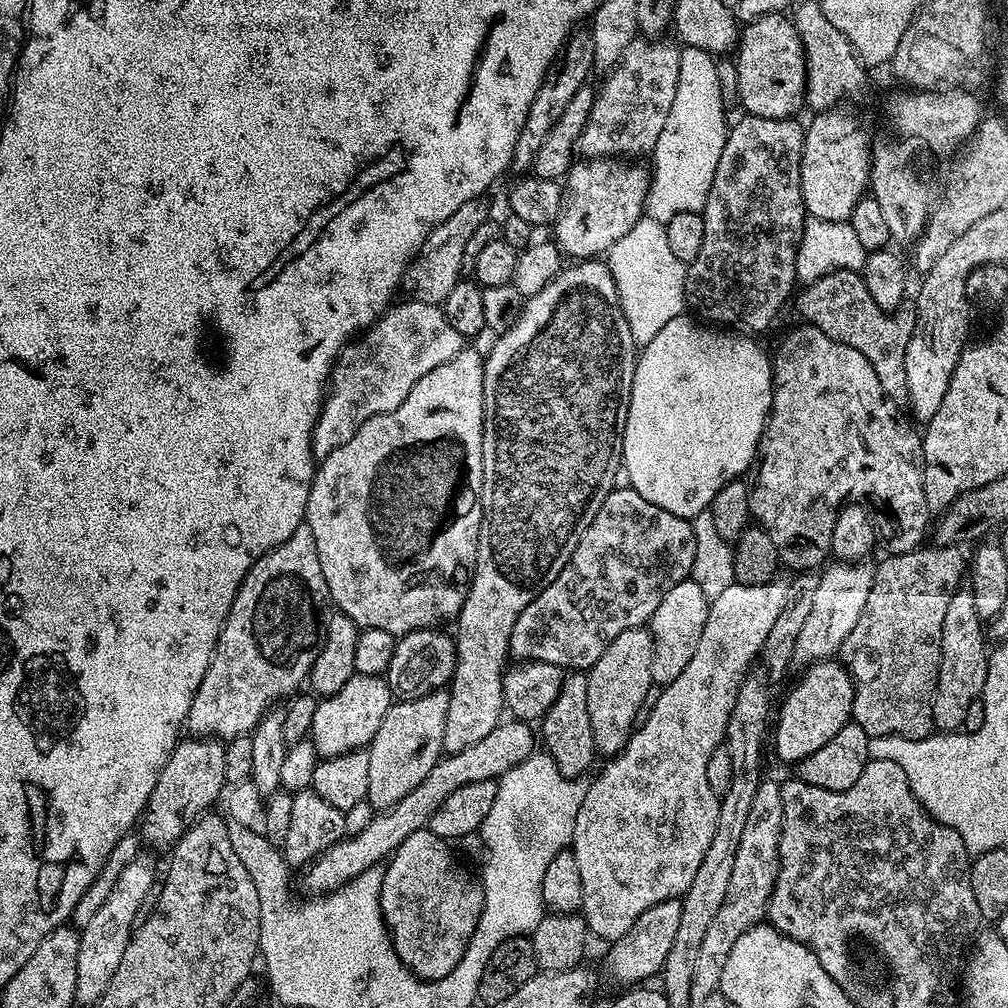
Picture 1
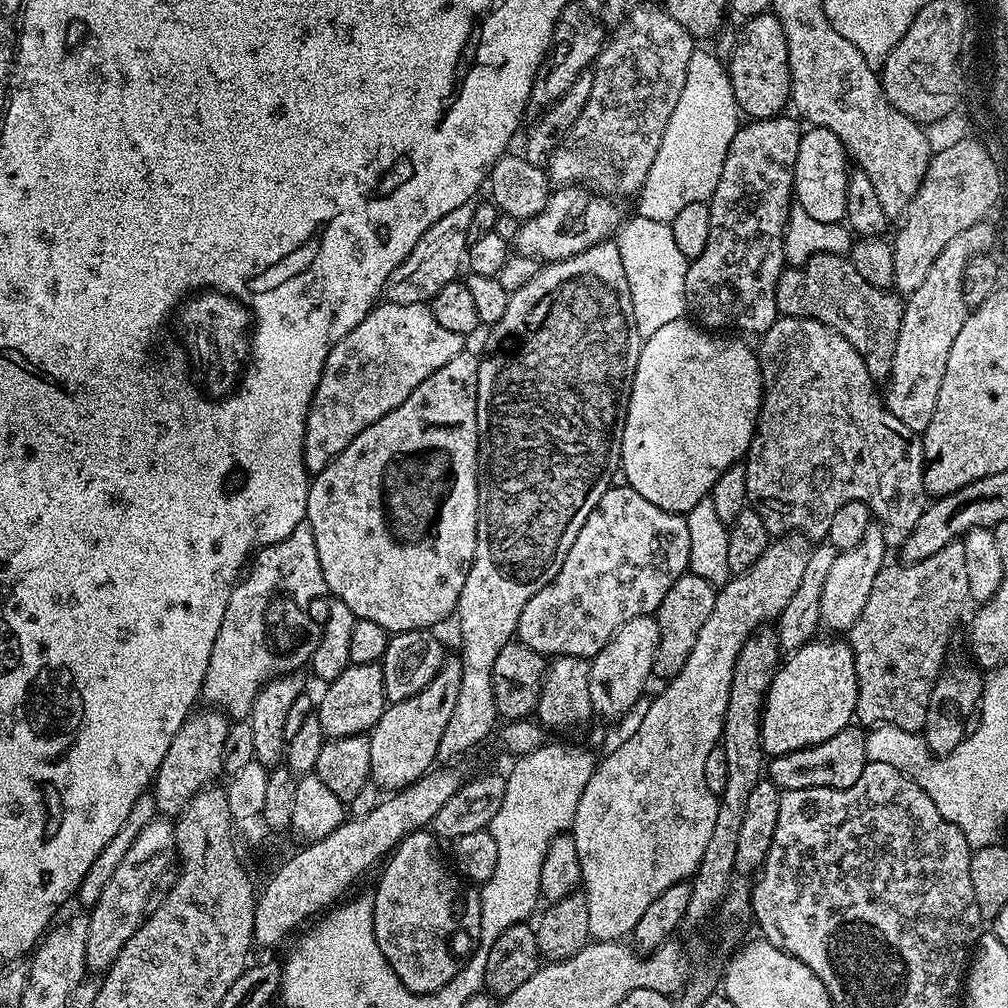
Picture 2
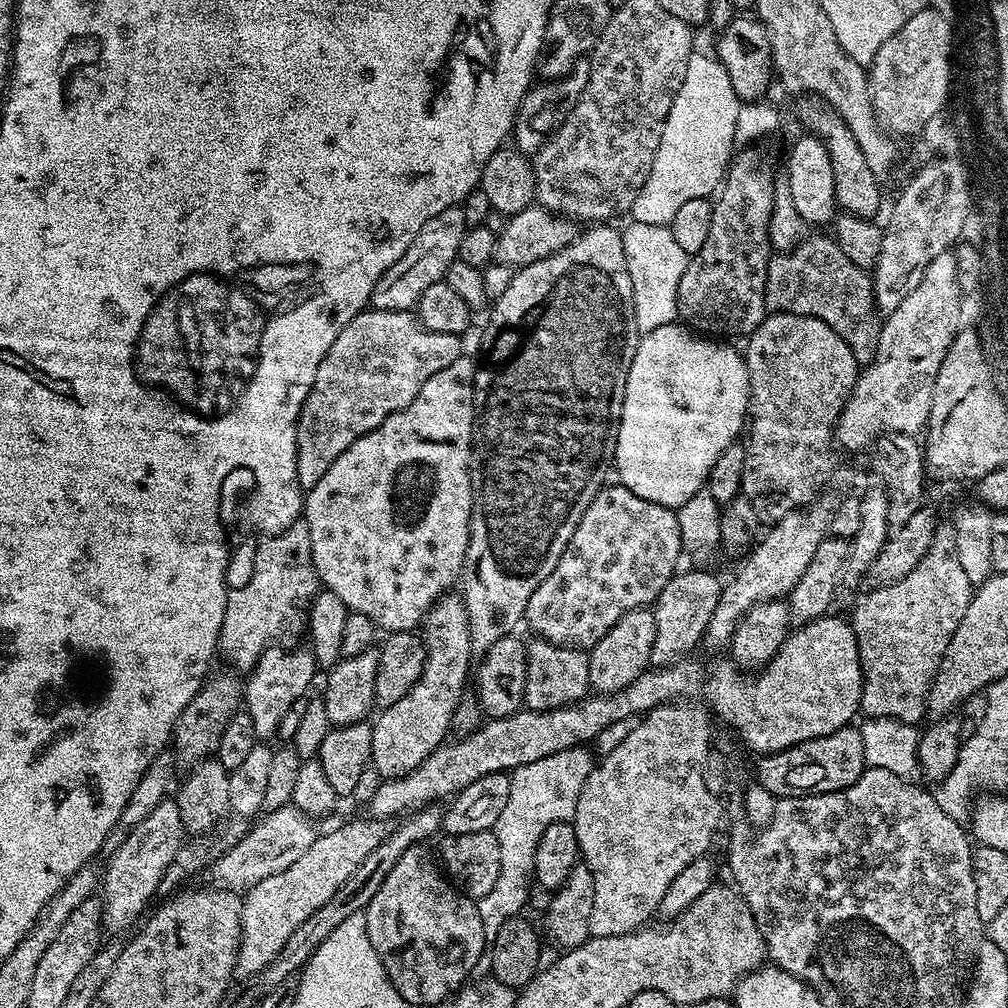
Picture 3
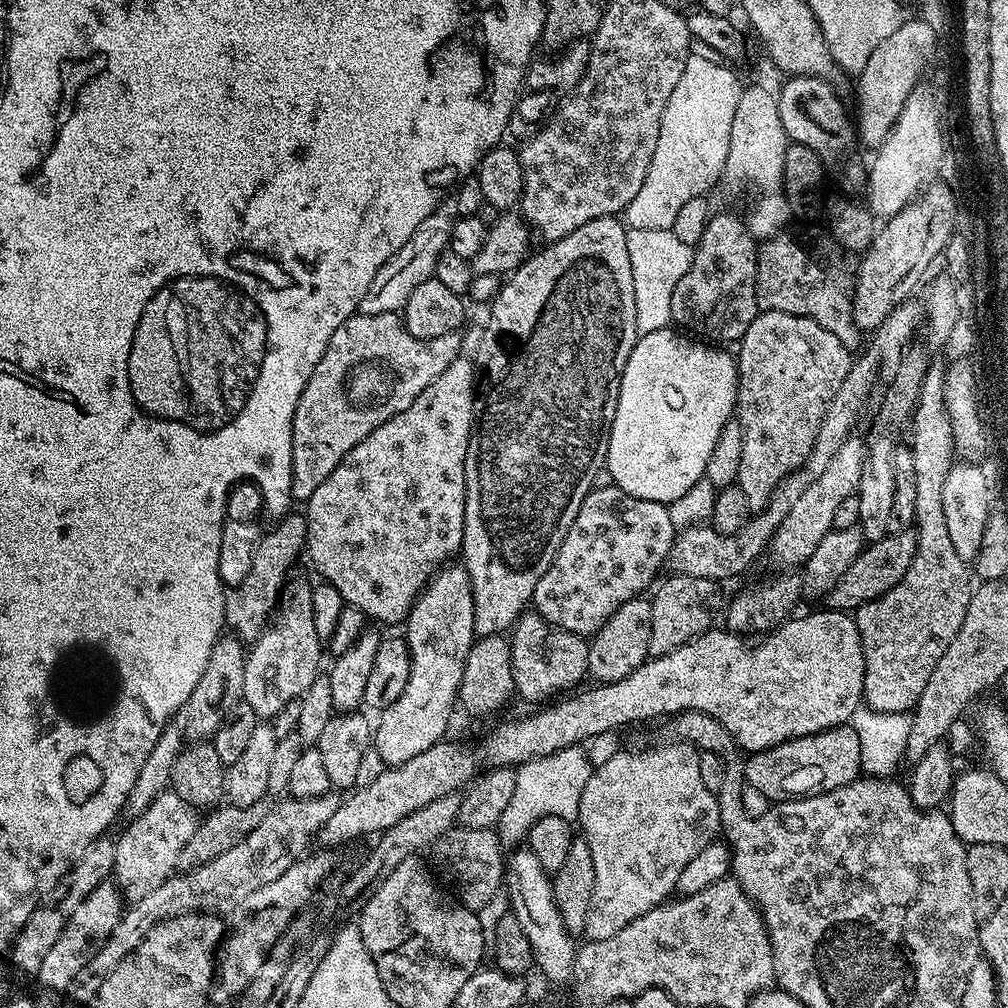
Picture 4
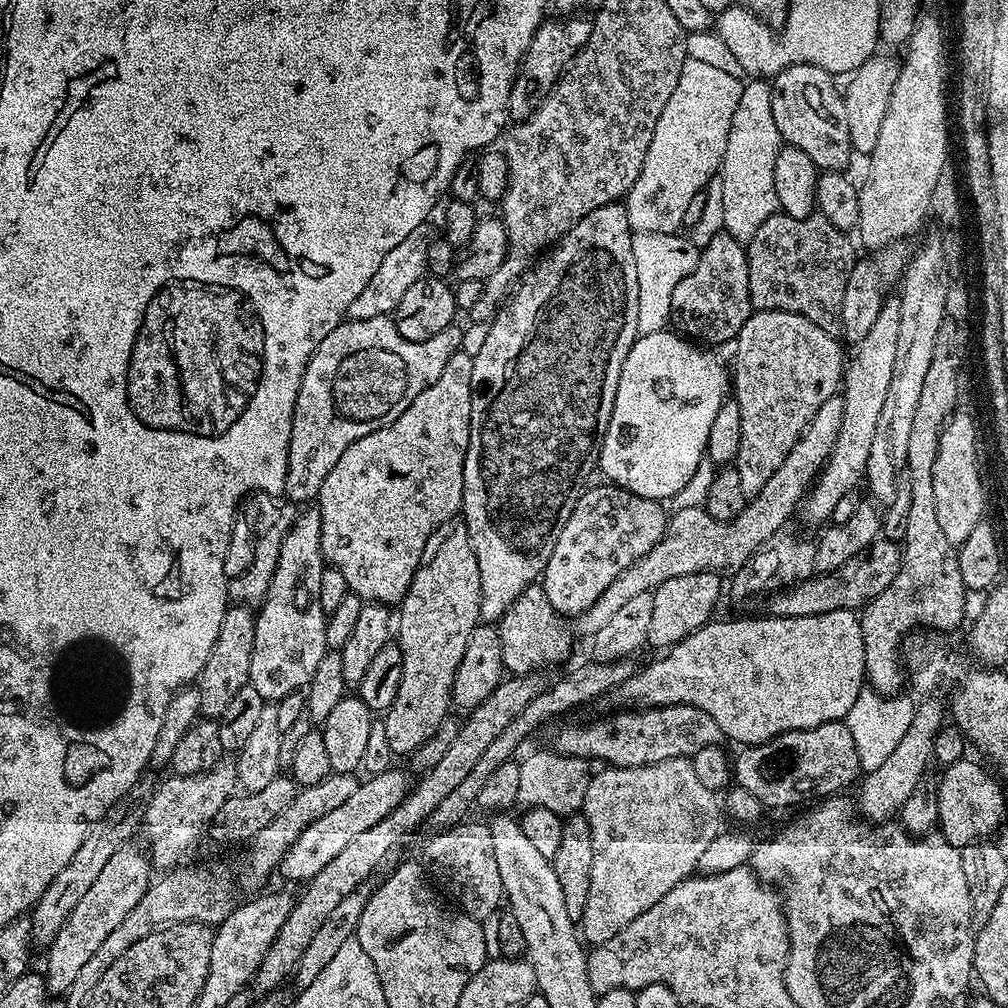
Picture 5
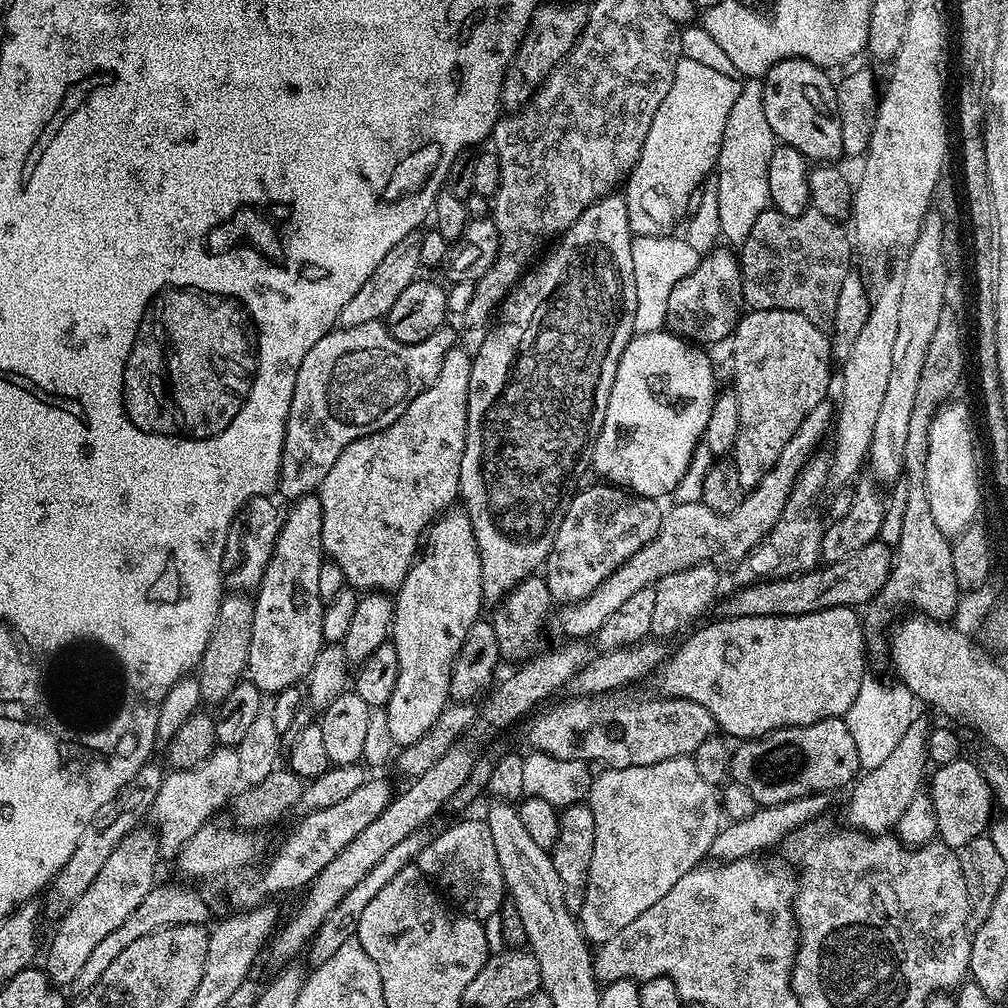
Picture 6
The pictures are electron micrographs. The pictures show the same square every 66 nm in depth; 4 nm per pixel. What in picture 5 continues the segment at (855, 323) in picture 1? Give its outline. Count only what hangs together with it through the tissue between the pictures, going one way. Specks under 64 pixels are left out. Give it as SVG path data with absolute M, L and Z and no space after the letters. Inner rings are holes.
M777 212L762 222L746 244L753 309L798 314L819 324L822 330L835 333L840 322L846 282L858 259L857 245L852 245L848 239L849 233L838 230L834 222L819 214L790 218Z

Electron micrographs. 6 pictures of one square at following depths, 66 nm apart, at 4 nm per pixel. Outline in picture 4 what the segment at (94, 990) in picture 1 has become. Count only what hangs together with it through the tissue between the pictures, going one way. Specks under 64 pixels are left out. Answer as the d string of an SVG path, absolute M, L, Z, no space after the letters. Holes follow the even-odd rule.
M174 791L163 792L150 802L146 814L142 814L136 820L127 825L121 836L116 840L116 866L114 869L114 880L118 885L125 901L133 902L146 898L150 890L155 890L157 886L162 886L180 868L179 855L186 842L193 837L198 825L198 812L191 804L187 804L181 796Z

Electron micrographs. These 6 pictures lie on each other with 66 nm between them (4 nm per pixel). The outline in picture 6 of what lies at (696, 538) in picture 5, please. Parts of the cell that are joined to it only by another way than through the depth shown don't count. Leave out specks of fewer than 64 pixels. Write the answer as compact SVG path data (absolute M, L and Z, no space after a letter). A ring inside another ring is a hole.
M825 398L802 418L802 426L794 430L794 438L786 442L786 447L782 454L778 454L778 462L745 495L743 502L738 506L738 510L730 510L730 514L718 514L710 510L710 506L705 504L677 504L671 505L672 509L667 509L662 518L662 526L658 526L658 534L646 546L631 556L610 578L602 581L597 588L586 597L575 600L572 603L561 603L555 609L556 624L565 632L568 638L592 638L596 631L614 614L614 610L619 610L624 603L631 598L635 592L643 588L655 586L659 580L666 578L666 574L672 574L678 570L684 570L695 564L714 564L717 566L735 566L741 560L746 559L749 550L778 522L782 510L792 493L792 487L796 479L804 471L806 463L813 455L816 443L824 434L824 430L829 429L834 418L834 404L831 399Z

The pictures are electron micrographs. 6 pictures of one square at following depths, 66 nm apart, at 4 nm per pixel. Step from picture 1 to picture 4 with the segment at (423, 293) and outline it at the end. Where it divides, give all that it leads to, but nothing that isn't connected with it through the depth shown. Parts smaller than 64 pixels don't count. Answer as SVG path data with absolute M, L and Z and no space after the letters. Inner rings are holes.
M433 214L428 216L422 226L418 226L418 230L414 230L414 234L410 234L410 238L402 246L402 250L398 250L392 257L385 262L382 270L378 270L378 274L374 274L374 282L370 282L370 290L366 290L366 294L362 298L359 314L382 314L383 312L399 313L406 306L406 302L410 298L410 294L414 294L417 286L422 286L422 282L433 279L436 263L438 258L448 248L448 239L452 233L452 220L449 217L440 216L441 214Z

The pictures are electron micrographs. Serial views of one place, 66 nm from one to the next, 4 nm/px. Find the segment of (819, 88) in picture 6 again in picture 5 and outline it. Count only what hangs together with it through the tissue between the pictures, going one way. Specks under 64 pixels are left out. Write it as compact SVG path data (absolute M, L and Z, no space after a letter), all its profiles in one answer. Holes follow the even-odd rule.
M791 64L790 67L784 68L778 75L771 77L770 83L772 86L772 97L770 98L770 107L774 110L774 123L778 126L778 134L784 144L793 144L798 150L802 150L802 154L806 154L806 158L810 158L810 162L816 164L817 169L820 170L844 170L847 169L847 164L854 159L852 151L852 143L850 142L850 126L846 122L846 106L844 105L844 98L841 89L836 89L833 73L822 70L813 64Z

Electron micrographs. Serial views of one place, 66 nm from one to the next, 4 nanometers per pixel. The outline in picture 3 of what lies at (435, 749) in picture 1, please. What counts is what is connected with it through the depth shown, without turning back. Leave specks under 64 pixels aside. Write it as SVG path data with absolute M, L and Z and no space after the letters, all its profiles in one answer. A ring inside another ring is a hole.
M445 594L436 601L434 607L424 617L422 625L422 639L426 654L426 662L418 682L408 693L394 702L394 706L383 709L380 717L372 724L372 763L381 777L391 778L405 776L410 770L414 770L428 757L435 748L440 747L449 739L452 719L461 700L465 699L464 687L468 684L468 671L473 671L474 653L470 642L470 630L468 629L468 615L463 599L456 594Z

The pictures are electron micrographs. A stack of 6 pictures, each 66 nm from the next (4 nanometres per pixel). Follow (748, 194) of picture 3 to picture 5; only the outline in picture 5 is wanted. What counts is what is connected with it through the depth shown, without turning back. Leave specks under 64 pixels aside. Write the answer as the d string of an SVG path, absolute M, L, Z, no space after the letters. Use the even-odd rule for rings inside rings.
M723 230L717 232L717 236L709 238L708 245L700 248L698 266L694 266L694 270L690 270L690 274L686 274L686 278L682 278L678 286L674 286L674 298L670 298L671 327L679 335L693 342L703 342L705 345L724 344L727 340L728 343L735 341L742 326L752 317L754 311L750 302L750 279L747 274L745 245Z

